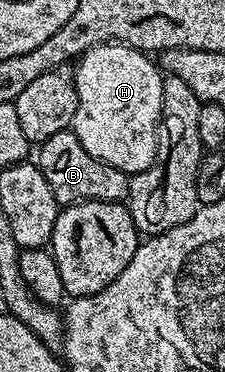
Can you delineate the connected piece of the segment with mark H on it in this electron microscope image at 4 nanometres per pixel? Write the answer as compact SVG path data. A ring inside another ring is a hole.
M96 45L81 54L76 62L77 73L75 69L72 74L77 88L77 106L71 126L73 134L77 136L79 143L83 143L87 155L111 167L119 167L119 171L130 175L151 167L157 150L157 125L161 122L165 77L158 62L149 57L152 56L148 52L133 49L130 45Z

